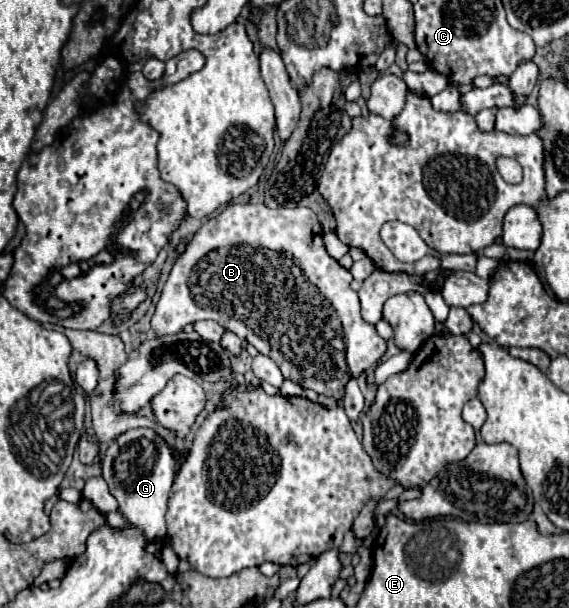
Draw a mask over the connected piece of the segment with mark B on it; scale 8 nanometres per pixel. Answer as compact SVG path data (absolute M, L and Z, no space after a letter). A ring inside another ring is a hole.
M233 204L209 218L177 258L163 286L151 326L157 336L165 336L199 320L215 320L225 330L253 344L261 354L273 358L283 378L341 400L345 384L375 366L387 350L387 340L377 334L373 324L363 320L351 280L351 272L327 254L321 224L311 208L271 210L265 204Z

